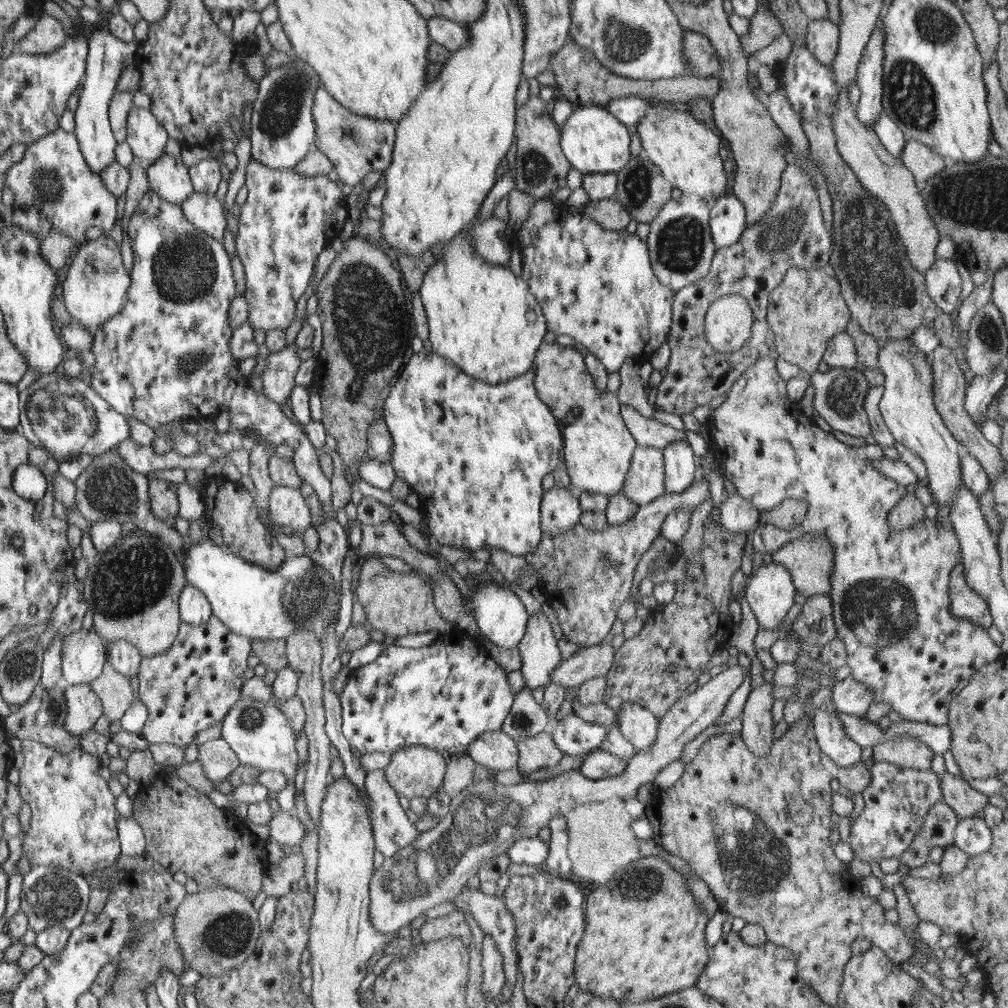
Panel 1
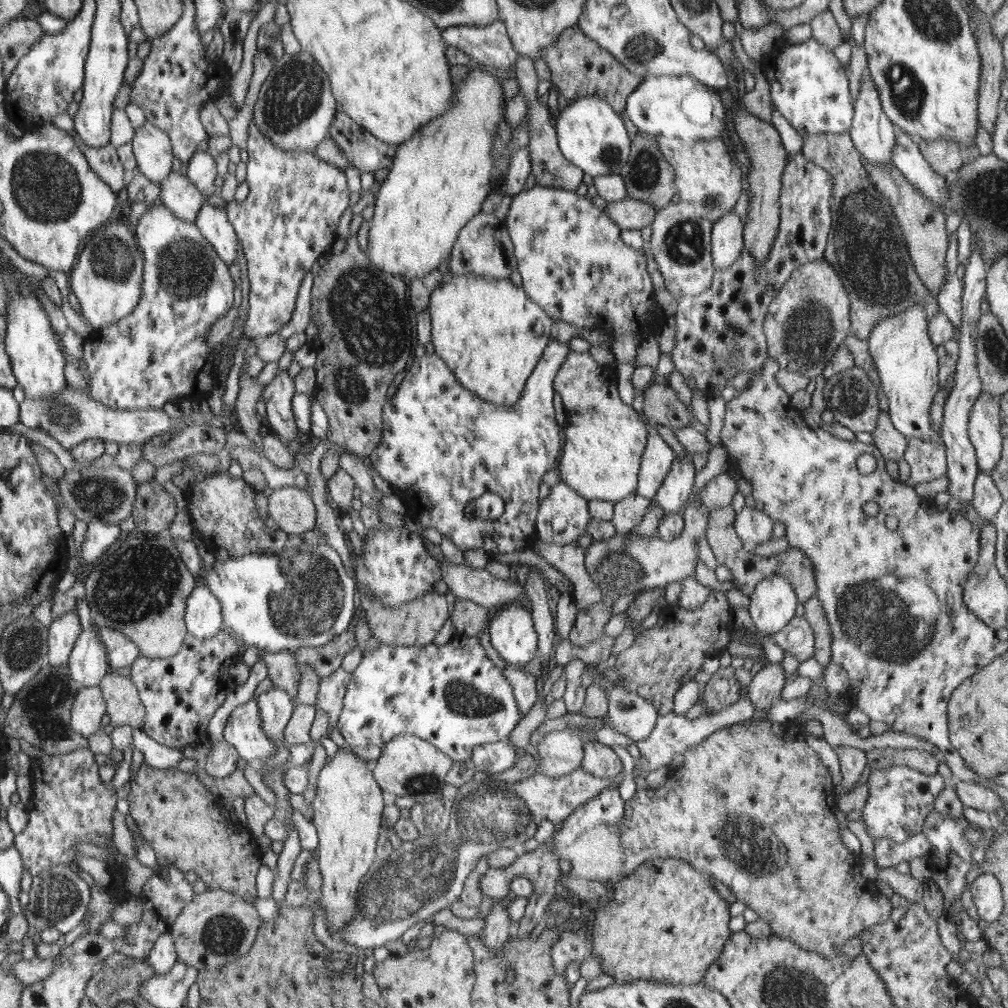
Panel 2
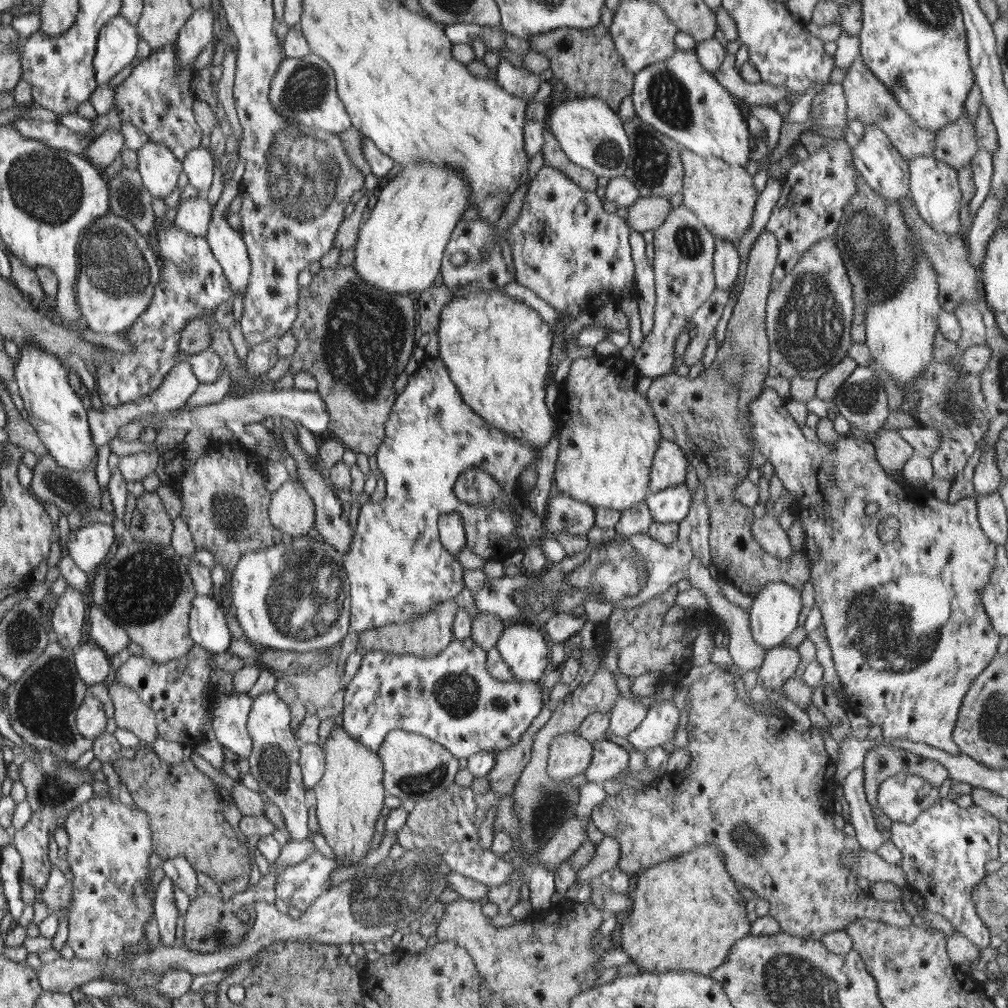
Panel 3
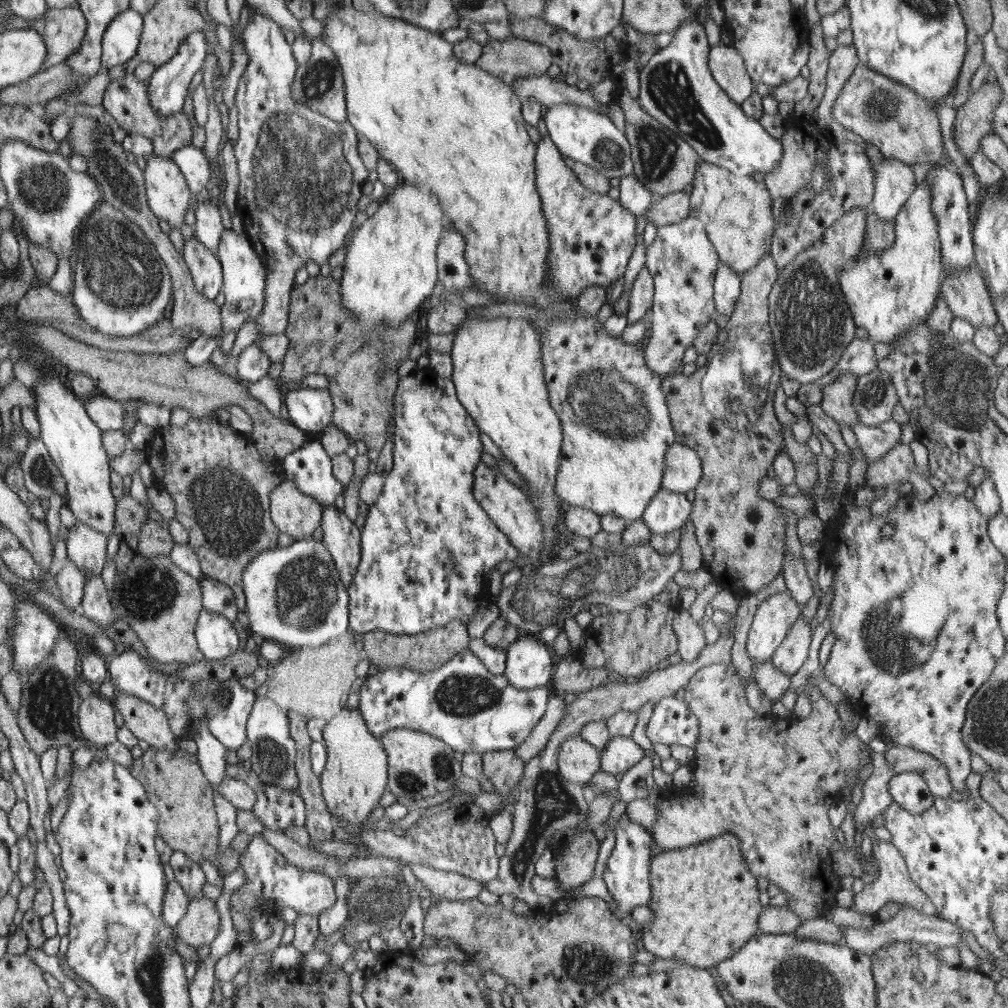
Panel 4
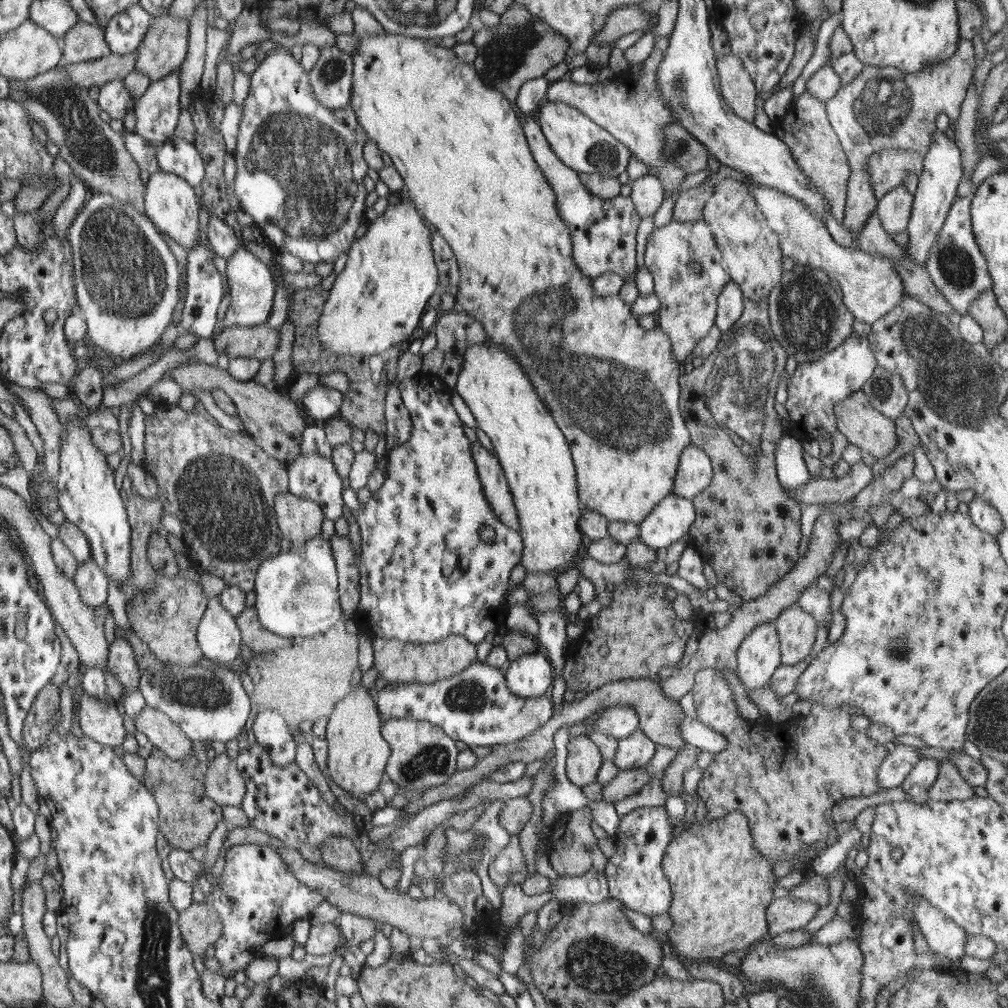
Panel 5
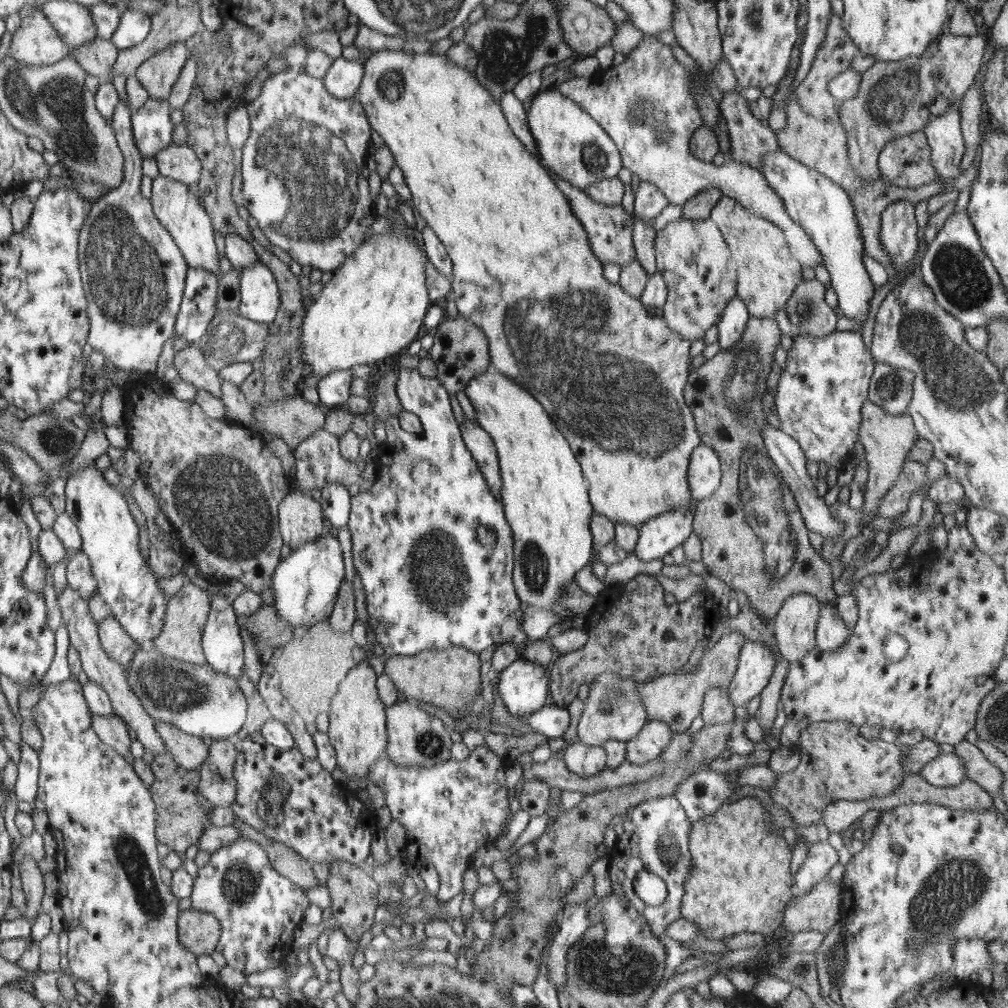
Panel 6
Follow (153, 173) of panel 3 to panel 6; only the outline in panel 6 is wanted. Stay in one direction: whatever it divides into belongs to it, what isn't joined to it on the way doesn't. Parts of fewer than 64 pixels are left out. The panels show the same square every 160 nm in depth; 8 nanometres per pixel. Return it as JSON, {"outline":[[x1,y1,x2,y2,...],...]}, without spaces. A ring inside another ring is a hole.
{"outline":[[159,175,151,184,151,197,153,211,158,220,168,229,173,239,181,247,186,260,192,268,201,268,208,272,218,272,218,248,214,244,214,229,210,222,210,215,206,214,205,206,200,206,196,193,188,190,188,185,170,177]]}

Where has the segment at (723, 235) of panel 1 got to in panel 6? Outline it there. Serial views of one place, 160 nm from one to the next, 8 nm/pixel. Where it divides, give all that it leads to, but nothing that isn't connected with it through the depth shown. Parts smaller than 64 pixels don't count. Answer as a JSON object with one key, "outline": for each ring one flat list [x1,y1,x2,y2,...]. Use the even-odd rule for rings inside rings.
{"outline":[[736,295,724,309,715,331,718,335,718,348,727,350,736,346,743,337,750,314,746,303]]}

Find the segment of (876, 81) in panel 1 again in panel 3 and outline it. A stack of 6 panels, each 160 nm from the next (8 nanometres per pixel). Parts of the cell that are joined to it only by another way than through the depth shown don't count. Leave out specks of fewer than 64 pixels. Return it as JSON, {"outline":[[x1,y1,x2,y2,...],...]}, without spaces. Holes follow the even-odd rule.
{"outline":[[864,124,865,133,858,145,853,148,853,164,871,189,883,196,887,202,898,202,909,195,910,172,908,172,908,161,883,134,879,126,875,124]]}

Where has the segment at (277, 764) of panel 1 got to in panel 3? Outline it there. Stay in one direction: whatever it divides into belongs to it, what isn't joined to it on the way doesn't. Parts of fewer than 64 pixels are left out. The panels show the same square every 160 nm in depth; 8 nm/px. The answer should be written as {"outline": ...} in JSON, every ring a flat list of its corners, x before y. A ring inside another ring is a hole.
{"outline":[[235,690,230,694,221,695,213,706,211,728,219,744,226,746,239,757,248,758,253,750,253,739,249,732,246,732,250,706,253,706,252,698]]}

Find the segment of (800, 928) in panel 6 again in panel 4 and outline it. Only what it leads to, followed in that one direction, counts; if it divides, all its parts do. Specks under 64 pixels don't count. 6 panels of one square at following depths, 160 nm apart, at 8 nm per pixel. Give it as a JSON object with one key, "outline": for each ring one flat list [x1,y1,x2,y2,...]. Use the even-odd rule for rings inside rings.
{"outline":[[788,905,770,906,758,918,758,932,764,934,794,934,800,926,800,918]]}

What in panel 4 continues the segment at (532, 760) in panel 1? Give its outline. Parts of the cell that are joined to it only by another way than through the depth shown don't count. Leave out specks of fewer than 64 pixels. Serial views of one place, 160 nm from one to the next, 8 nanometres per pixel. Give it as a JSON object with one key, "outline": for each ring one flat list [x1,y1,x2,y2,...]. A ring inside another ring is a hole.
{"outline":[[580,734,566,738,557,755,559,773,570,782,587,784,601,770,600,751]]}

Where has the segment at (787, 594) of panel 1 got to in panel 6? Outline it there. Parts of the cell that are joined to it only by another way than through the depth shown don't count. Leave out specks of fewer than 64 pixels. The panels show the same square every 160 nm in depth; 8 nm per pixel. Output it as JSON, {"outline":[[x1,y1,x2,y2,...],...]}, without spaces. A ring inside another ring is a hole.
{"outline":[[746,640,740,651,737,671,727,689,730,702,744,707,761,694,774,672,775,657,770,647]]}

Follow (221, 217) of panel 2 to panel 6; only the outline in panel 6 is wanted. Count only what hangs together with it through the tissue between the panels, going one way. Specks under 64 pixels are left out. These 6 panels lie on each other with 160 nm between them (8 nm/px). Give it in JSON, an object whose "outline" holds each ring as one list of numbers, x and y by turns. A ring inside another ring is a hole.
{"outline":[[261,262,239,271,241,303,239,313,254,322,272,323,281,308,276,279]]}

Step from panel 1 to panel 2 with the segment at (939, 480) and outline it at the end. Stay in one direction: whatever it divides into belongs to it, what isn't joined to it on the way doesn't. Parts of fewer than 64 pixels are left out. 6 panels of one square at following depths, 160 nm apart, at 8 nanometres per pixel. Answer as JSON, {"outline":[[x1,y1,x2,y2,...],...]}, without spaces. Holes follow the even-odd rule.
{"outline":[[916,303,901,313,877,322,867,338,882,389,888,399,888,416,892,426,907,440,918,438,924,442,934,438,930,408,939,390,937,352,929,335,928,323,923,304]]}

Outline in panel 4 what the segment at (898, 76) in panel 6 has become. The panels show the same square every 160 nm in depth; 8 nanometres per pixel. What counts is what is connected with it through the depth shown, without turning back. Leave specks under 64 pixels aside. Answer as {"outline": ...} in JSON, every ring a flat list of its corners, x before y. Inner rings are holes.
{"outline":[[859,64,834,101,833,115,883,153,896,153,906,165,937,163,943,158,944,143,935,108,915,90],[854,207,846,211,837,221,832,223,824,232,820,246,810,246,799,252,797,257,782,267,776,282,769,294,769,328,775,350,776,363,783,376,798,381,812,383,822,380,834,365,840,362,844,349,855,338,855,325,851,310,838,284,837,274,856,255,861,252,864,244,866,217,869,207]]}

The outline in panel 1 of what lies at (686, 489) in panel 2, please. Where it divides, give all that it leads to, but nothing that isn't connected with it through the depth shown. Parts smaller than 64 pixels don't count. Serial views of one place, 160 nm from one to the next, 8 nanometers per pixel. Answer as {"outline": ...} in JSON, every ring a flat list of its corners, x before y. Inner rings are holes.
{"outline":[[688,440,676,441,663,449,665,462,665,493,679,494,694,482,698,459]]}

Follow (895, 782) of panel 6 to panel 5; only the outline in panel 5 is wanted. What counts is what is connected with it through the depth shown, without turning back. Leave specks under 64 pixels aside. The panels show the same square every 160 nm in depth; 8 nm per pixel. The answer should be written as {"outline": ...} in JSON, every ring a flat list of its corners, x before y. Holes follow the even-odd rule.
{"outline":[[703,668,694,676,693,683,690,694,692,693,693,696,692,703,697,718,706,726,723,734,728,739,728,746,722,752,715,753,714,760,703,771,703,778,700,779,696,789,696,794,709,810,706,817,696,817,692,823,685,823,686,827,720,818,732,811,742,811,748,819,756,850,772,863,773,867,778,861,787,859,794,865,792,872,802,868,804,872,814,874,813,860,810,860,806,867,806,863,797,860,798,856,809,845,814,843,822,845,826,841,828,832,834,825,832,811,837,801,846,796,862,795,869,798,881,790,877,777,878,769,890,751,883,744,867,737,865,733,852,729,850,725,852,716,848,714,848,710,812,702,810,713,804,720,798,720,796,724,796,746,784,742,786,748,776,746,774,752,774,748,770,750,768,746,768,742,772,740,770,732,766,734,764,730,750,730,748,726,752,726,754,722,739,715,732,689,723,678,721,669]]}

